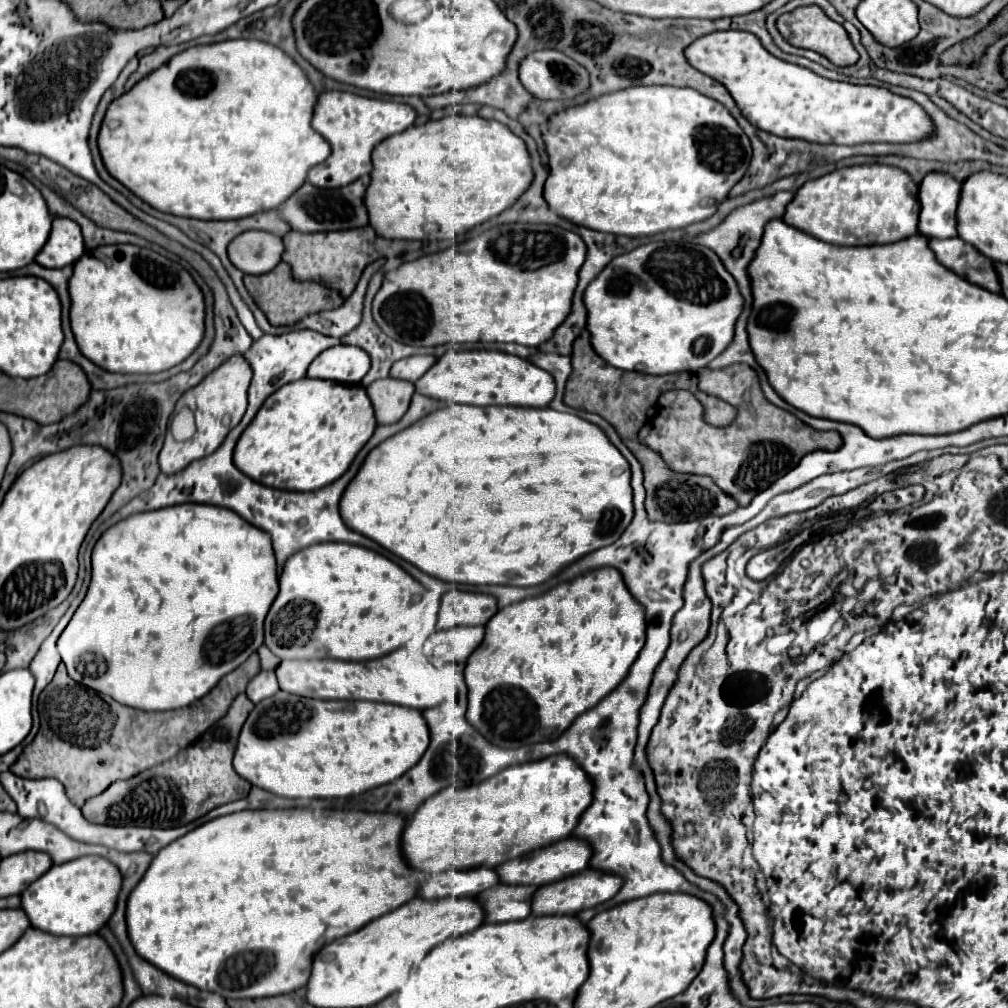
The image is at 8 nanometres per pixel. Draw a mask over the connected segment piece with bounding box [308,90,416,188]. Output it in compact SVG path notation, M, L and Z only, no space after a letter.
M322 92L318 96L318 108L314 110L312 126L332 146L330 158L310 170L308 182L316 188L342 188L360 176L372 172L372 150L386 138L408 130L416 120L416 112L408 104L386 102L374 98L362 98L350 92Z

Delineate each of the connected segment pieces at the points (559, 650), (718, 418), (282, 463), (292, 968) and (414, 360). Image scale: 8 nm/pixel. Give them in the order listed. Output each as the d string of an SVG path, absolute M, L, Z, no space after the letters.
M616 568L590 570L538 598L498 610L486 624L482 644L466 660L466 720L498 748L522 748L556 740L580 714L602 702L624 680L644 646L644 630L644 608L632 598Z
M700 392L700 398L704 398L704 410L706 410L706 420L714 426L724 426L724 424L730 424L736 416L736 410L726 404L724 400L720 398L714 398L710 394L704 394Z
M304 378L276 390L242 432L234 464L264 486L312 492L332 484L350 468L354 456L376 430L376 418L364 386Z
M310 808L242 810L236 814L214 818L194 828L192 832L184 834L182 838L174 840L152 858L150 868L146 870L142 880L136 884L136 888L128 896L126 926L128 926L130 942L134 944L134 950L138 950L142 958L146 958L150 964L160 968L168 976L174 976L176 980L182 980L184 984L196 986L198 990L216 992L224 996L226 1000L228 998L266 998L266 996L280 996L280 994L298 990L306 986L310 978L312 958L324 944L364 928L374 918L396 910L398 906L406 904L408 900L416 896L424 874L408 868L400 854L400 834L404 826L406 826L404 816L396 816L388 812L370 814L370 812L358 812L358 810L310 810Z
M410 356L410 358L402 358L402 360L398 360L392 366L390 376L398 378L398 380L416 382L420 376L424 376L424 372L428 372L432 368L434 362L436 362L434 356Z

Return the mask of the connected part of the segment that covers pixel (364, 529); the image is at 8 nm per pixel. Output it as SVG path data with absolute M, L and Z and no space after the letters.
M446 406L440 408L424 420L418 420L410 428L394 434L390 440L384 440L376 446L364 460L362 468L348 484L342 500L340 500L340 514L348 528L368 536L370 540L378 542L388 552L400 556L402 560L414 564L422 572L444 580L444 582L458 582L458 584L496 584L496 586L536 586L558 574L564 566L580 560L582 556L614 544L618 536L628 528L634 518L634 504L632 504L632 488L630 488L630 464L618 452L618 448L604 436L604 432L566 412L558 412L552 408L518 408L518 406Z

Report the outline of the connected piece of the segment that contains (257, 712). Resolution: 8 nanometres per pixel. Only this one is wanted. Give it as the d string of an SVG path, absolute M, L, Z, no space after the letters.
M280 690L258 702L244 722L234 754L234 770L252 786L282 798L346 798L406 774L418 764L428 742L428 726L418 710L384 702L312 700Z

